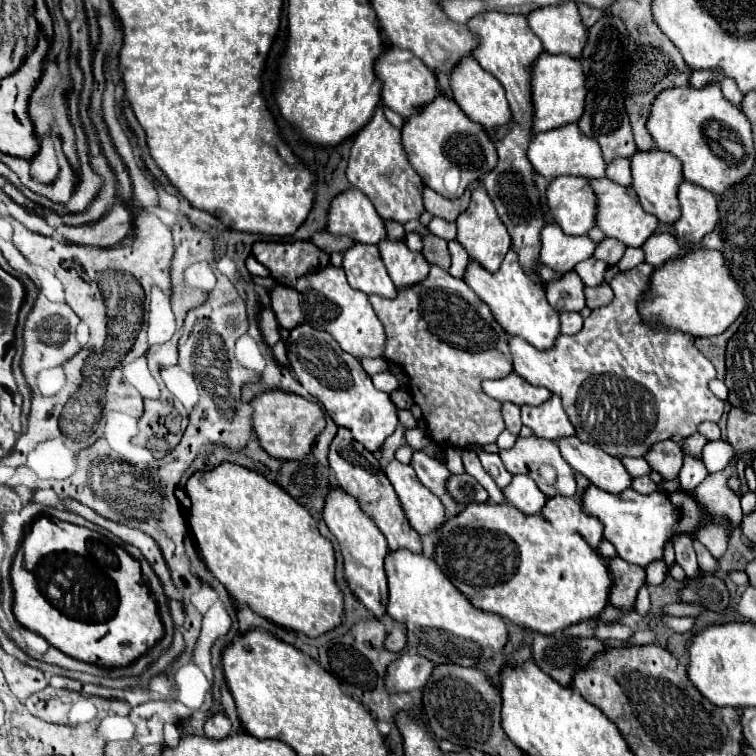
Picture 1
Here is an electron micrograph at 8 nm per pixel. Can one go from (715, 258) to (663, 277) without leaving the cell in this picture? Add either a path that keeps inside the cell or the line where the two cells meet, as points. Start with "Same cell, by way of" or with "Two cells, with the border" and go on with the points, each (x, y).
Same cell, by way of (691, 279)

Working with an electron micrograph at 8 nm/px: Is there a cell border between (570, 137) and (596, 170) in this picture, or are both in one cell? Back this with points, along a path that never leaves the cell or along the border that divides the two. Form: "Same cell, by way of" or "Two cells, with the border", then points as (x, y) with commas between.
Same cell, by way of (588, 155)

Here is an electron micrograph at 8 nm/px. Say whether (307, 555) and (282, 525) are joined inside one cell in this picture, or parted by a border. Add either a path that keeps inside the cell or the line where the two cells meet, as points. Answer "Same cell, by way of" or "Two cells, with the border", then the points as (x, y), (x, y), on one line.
Same cell, by way of (295, 544)

